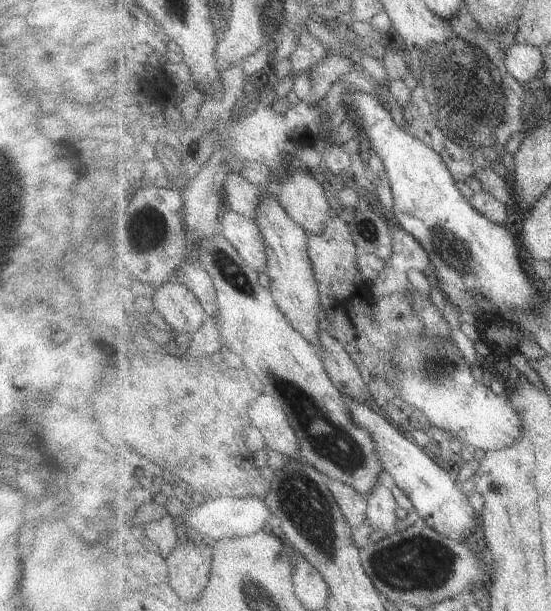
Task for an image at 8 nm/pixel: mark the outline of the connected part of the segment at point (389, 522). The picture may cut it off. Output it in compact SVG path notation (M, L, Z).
M390 475L382 476L383 481L377 484L373 493L367 497L367 520L372 531L378 530L386 535L396 532L397 516L396 499L392 495Z

